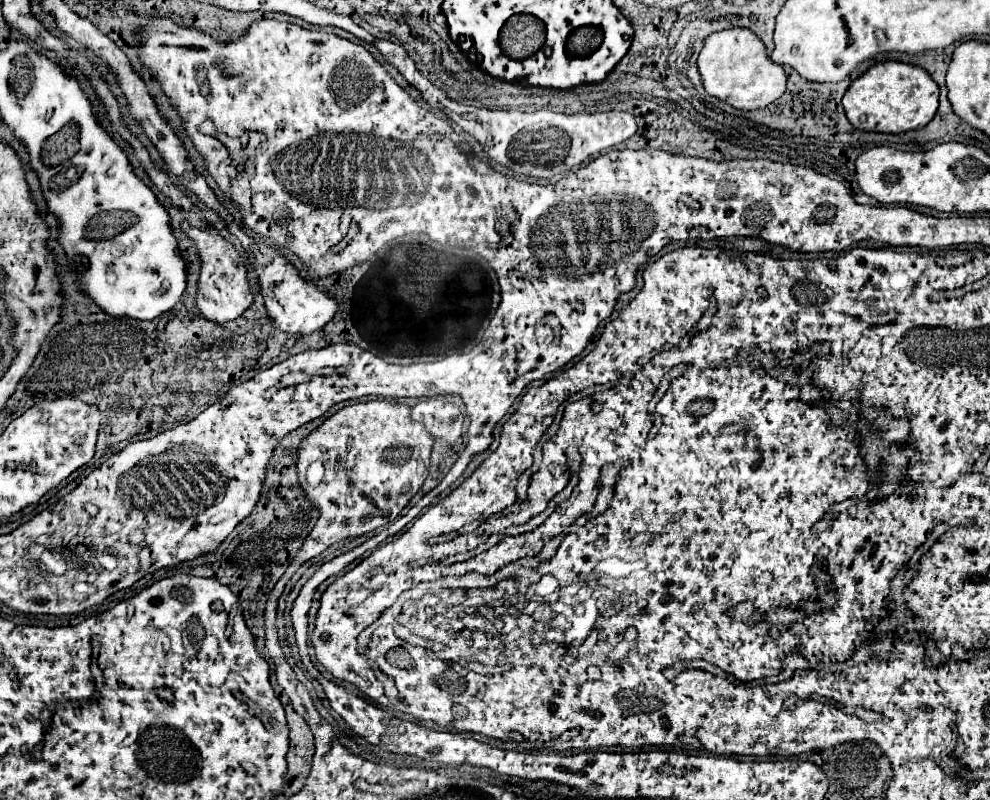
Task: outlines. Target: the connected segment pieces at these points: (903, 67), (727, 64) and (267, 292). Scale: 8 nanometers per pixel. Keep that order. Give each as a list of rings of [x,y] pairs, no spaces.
[[[885,61],[873,65],[867,73],[851,83],[843,95],[843,107],[847,119],[855,129],[877,131],[877,133],[905,133],[911,129],[925,127],[937,113],[939,87],[931,75],[909,63]]]
[[[733,27],[705,37],[697,67],[705,91],[735,109],[763,109],[785,93],[787,77],[783,73],[783,67],[771,61],[763,41],[751,29]]]
[[[279,251],[279,257],[275,257],[269,265],[259,269],[259,273],[257,273],[257,281],[261,287],[261,295],[265,301],[269,321],[273,323],[275,329],[285,331],[285,333],[307,335],[307,333],[319,331],[335,315],[335,311],[337,311],[335,299],[329,293],[319,291],[313,283],[303,281],[297,275],[293,265],[281,263],[281,261],[283,261],[283,255]]]

